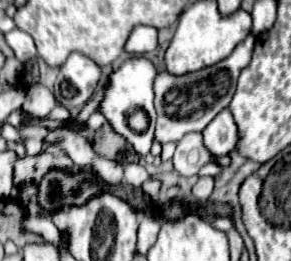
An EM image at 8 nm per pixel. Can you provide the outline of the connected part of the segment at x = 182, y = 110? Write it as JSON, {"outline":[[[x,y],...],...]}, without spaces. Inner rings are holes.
{"outline":[[[247,35],[235,49],[233,53],[219,61],[217,65],[205,67],[195,73],[187,73],[181,77],[169,75],[167,71],[157,73],[155,77],[155,109],[157,109],[157,125],[155,125],[155,141],[159,143],[169,143],[169,141],[179,141],[191,131],[203,131],[209,121],[223,111],[237,87],[237,77],[239,73],[249,65],[251,53],[253,53],[253,43],[255,37]]]}

